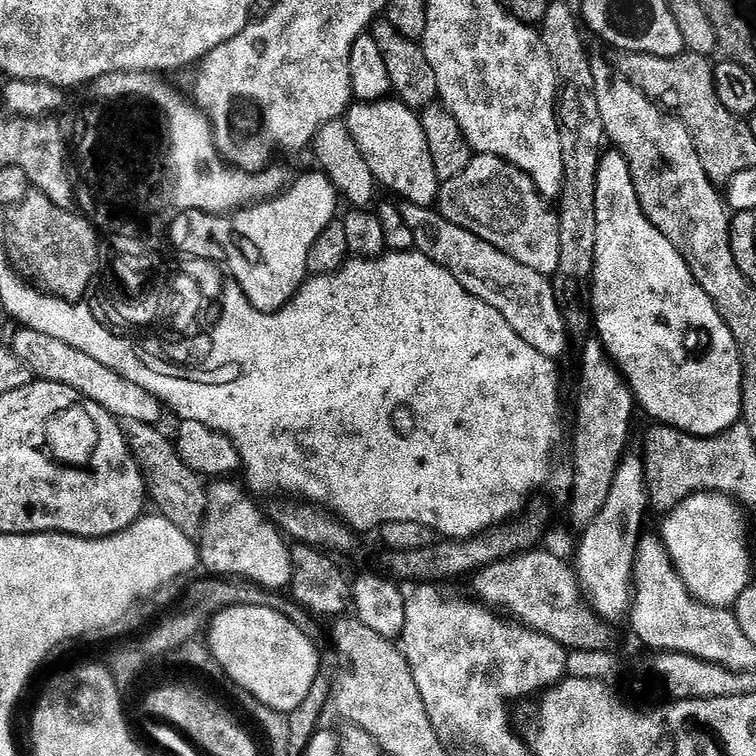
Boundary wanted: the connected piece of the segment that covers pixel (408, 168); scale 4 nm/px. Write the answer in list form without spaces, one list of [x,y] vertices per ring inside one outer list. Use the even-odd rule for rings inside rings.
[[[356,102],[346,113],[346,123],[360,153],[366,158],[377,185],[389,188],[409,204],[432,206],[437,203],[441,180],[436,176],[427,148],[423,122],[403,102]]]

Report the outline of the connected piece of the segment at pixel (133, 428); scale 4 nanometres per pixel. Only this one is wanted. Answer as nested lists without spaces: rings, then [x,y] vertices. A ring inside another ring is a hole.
[[[122,418],[118,420],[118,429],[143,472],[149,501],[154,502],[157,513],[182,530],[184,535],[195,537],[204,523],[204,511],[207,508],[206,484],[203,484],[205,481],[202,476],[183,463],[175,445],[172,446],[159,427]]]

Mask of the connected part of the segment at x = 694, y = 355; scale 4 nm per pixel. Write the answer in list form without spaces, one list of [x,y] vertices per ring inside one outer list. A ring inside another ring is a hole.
[[[616,160],[610,161],[608,172],[601,171],[597,178],[597,242],[593,252],[594,262],[590,277],[591,283],[596,283],[596,289],[592,292],[592,306],[590,305],[595,335],[600,335],[600,340],[604,343],[600,344],[607,359],[623,377],[624,383],[632,392],[632,399],[638,405],[639,411],[641,408],[646,415],[653,416],[656,419],[653,421],[660,426],[677,428],[679,432],[689,432],[692,436],[717,436],[719,432],[724,432],[737,423],[744,410],[744,367],[740,361],[740,348],[736,345],[734,334],[730,334],[726,322],[718,314],[714,302],[706,294],[703,286],[697,282],[696,275],[692,273],[692,266],[684,261],[676,247],[646,218],[646,214],[638,202],[638,194],[634,190],[632,175],[627,170],[622,170],[621,161]]]

